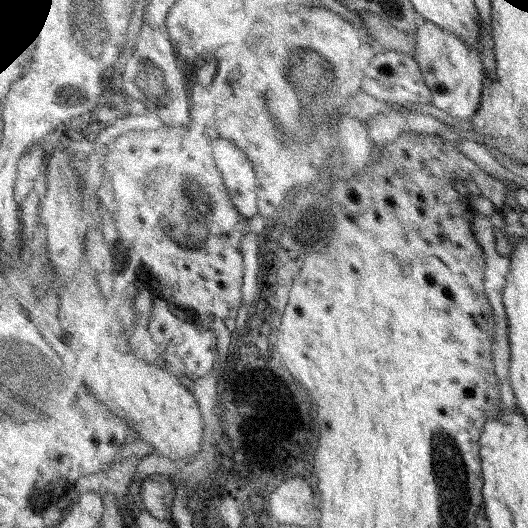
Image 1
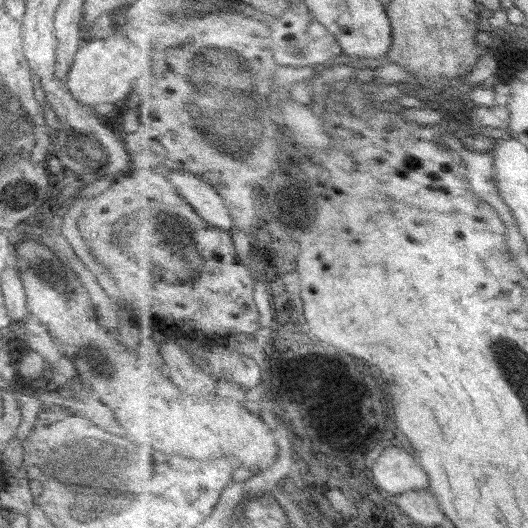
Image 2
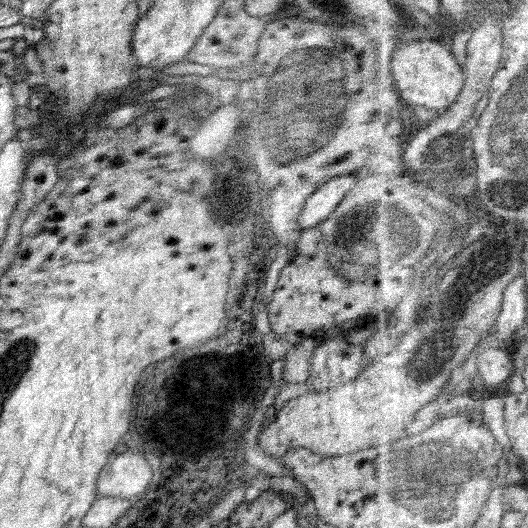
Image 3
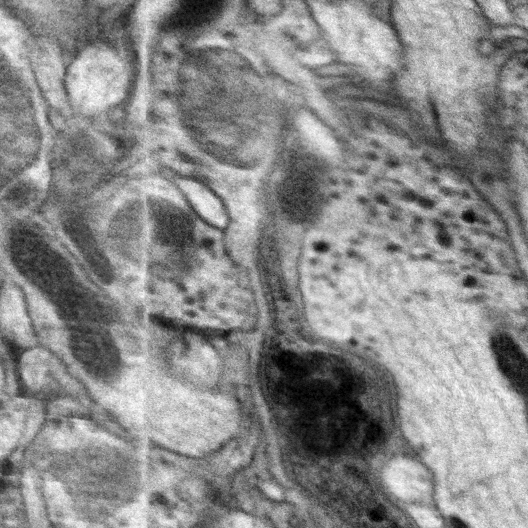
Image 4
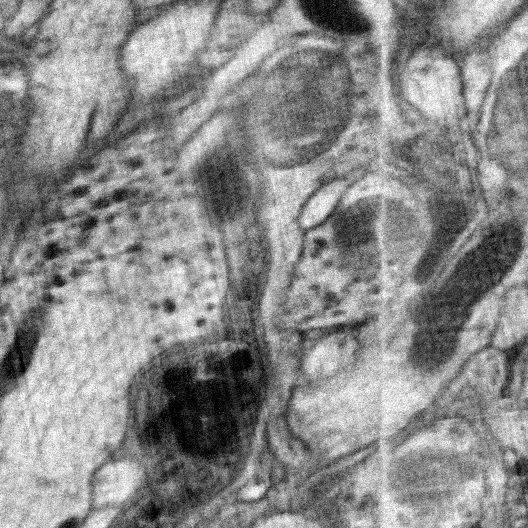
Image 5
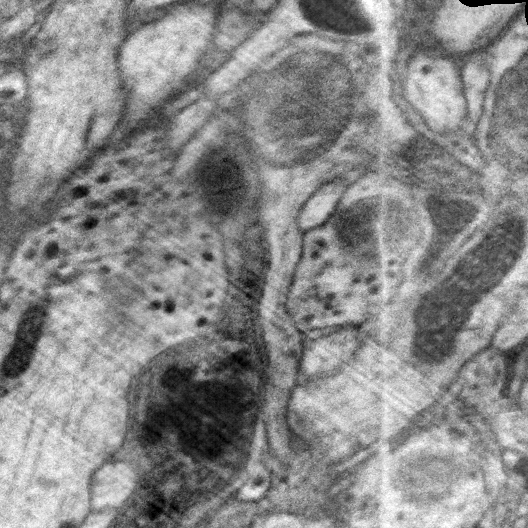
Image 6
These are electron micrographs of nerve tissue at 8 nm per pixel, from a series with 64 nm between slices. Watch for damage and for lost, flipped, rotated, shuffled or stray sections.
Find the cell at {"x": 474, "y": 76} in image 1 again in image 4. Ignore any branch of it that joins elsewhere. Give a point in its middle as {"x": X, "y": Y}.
{"x": 370, "y": 47}

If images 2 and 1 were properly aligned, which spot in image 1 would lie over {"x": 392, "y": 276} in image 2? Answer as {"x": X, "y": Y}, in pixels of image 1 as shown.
{"x": 374, "y": 331}

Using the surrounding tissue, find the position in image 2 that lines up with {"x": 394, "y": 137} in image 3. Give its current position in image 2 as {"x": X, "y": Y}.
{"x": 133, "y": 137}

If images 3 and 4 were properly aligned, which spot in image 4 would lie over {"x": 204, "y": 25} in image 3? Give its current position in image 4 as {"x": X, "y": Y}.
{"x": 323, "y": 25}

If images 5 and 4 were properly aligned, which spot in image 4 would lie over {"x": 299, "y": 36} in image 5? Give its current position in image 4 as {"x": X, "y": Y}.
{"x": 228, "y": 36}

